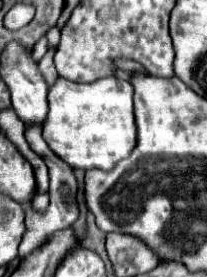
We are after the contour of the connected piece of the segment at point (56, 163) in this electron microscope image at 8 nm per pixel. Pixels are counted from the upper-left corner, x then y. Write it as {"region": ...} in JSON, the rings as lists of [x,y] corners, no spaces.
{"region":[[[26,125],[26,141],[28,145],[32,147],[32,151],[36,151],[44,163],[48,165],[48,171],[50,171],[50,205],[46,209],[46,213],[36,213],[34,209],[26,211],[26,233],[22,237],[22,243],[20,243],[20,257],[28,255],[30,251],[34,251],[38,245],[42,245],[42,241],[46,241],[46,237],[54,231],[60,231],[60,229],[68,229],[76,217],[78,217],[78,205],[76,205],[76,191],[78,191],[78,183],[76,183],[76,177],[74,177],[74,171],[70,165],[66,165],[60,157],[56,157],[50,147],[46,145],[46,141],[42,139],[42,125]]]}

